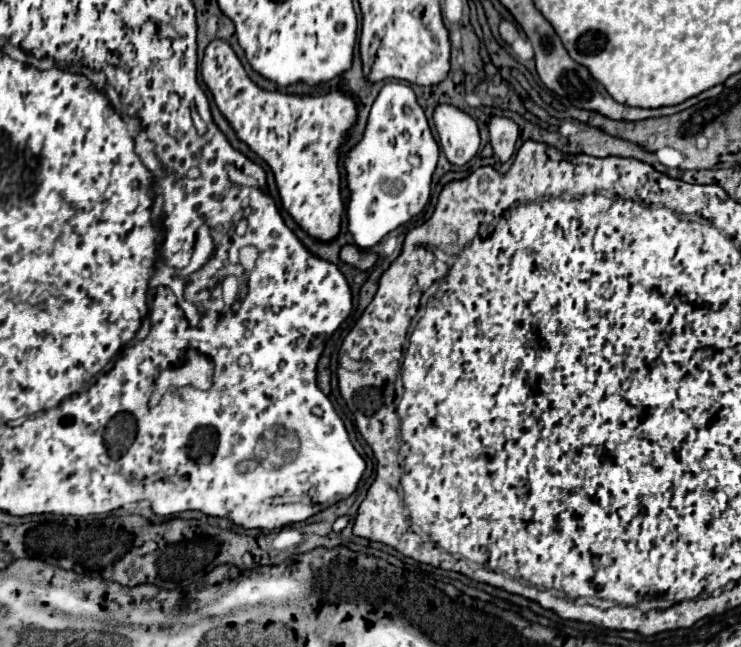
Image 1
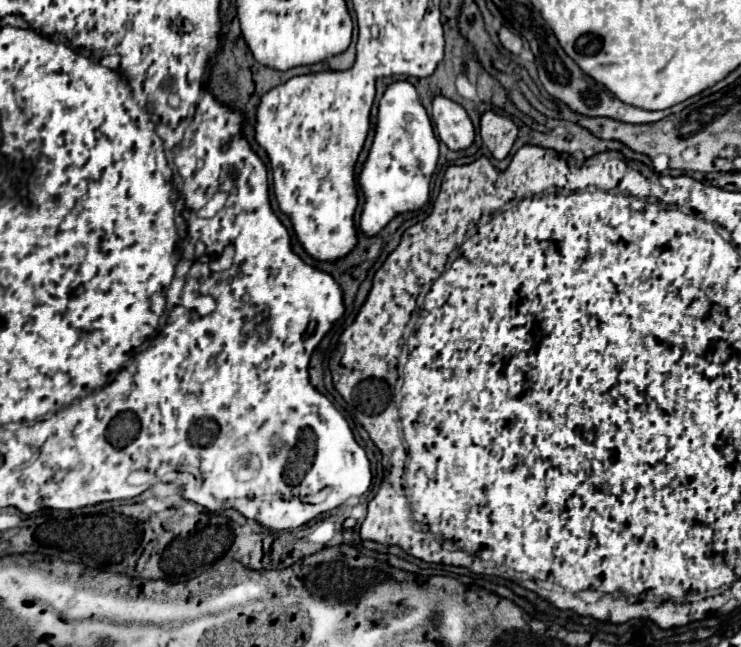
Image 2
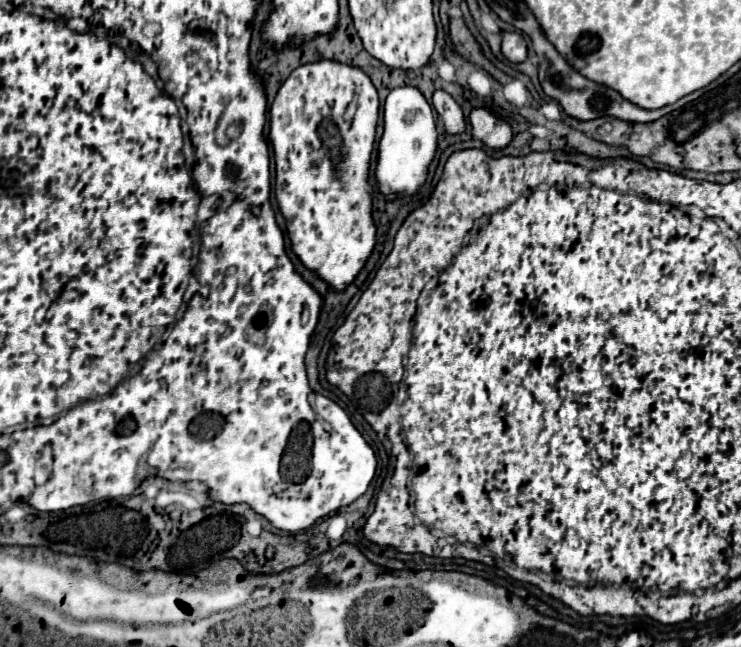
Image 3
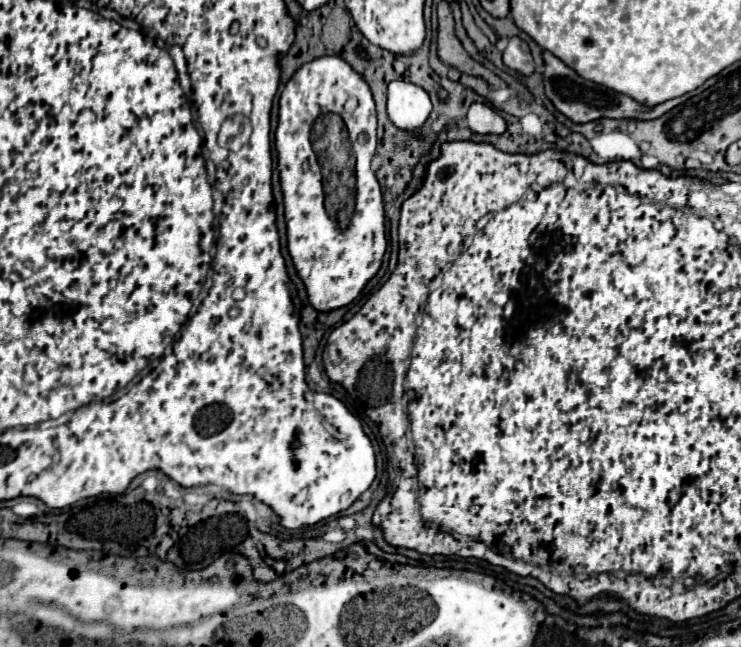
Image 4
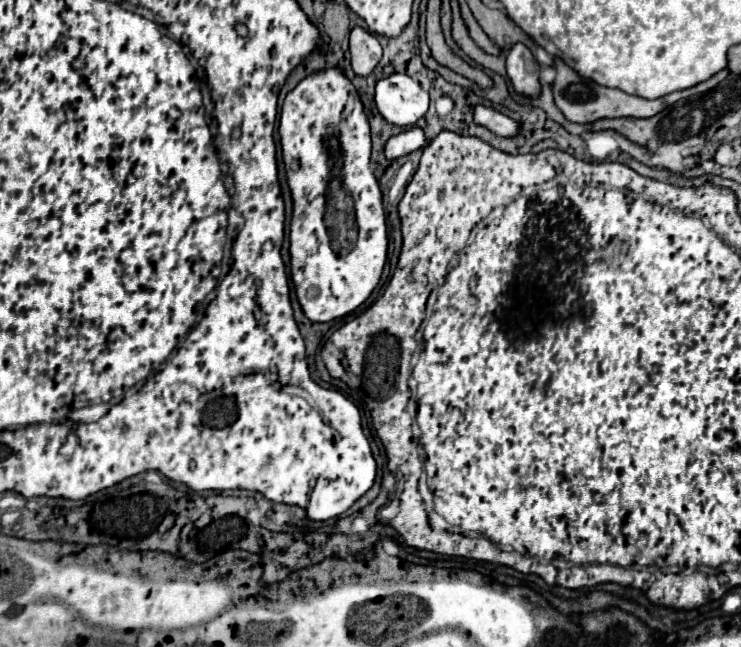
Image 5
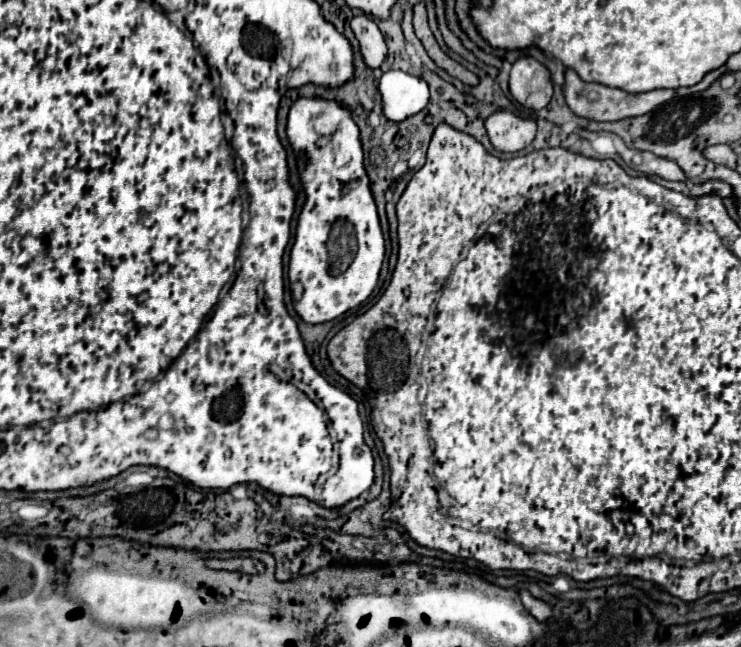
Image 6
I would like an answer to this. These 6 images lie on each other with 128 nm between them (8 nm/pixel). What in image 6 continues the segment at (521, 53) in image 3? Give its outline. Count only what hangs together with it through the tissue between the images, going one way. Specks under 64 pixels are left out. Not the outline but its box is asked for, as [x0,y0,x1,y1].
[510,56,552,108]

